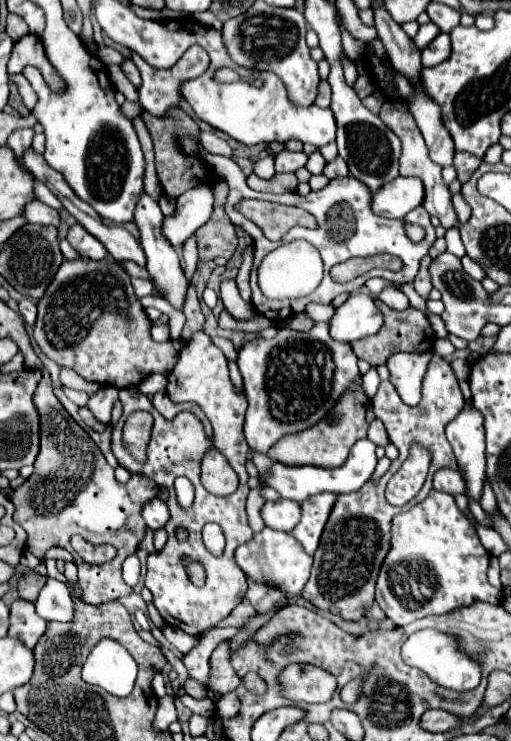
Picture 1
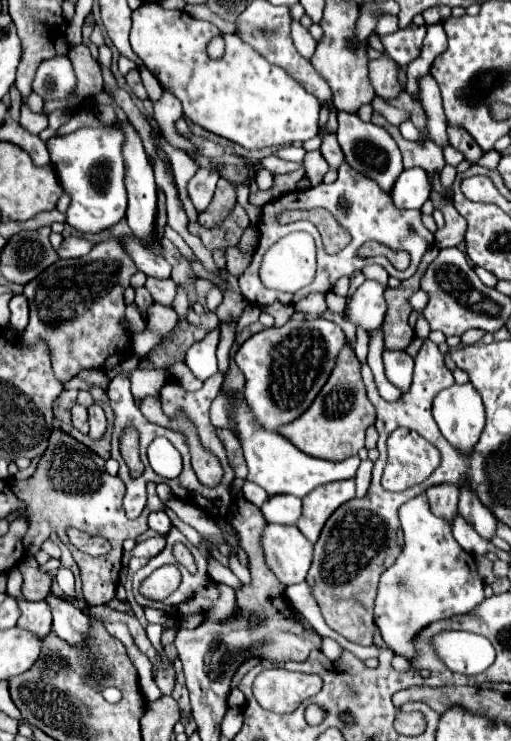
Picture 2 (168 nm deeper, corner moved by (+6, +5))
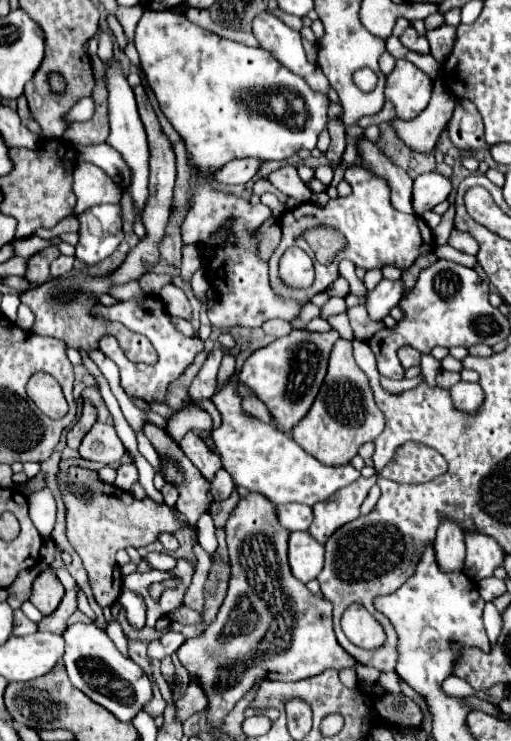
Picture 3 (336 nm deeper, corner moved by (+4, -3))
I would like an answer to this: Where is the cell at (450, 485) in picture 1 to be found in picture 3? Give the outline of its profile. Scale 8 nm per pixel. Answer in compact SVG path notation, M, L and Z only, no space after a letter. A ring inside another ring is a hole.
M440 524L436 540L434 540L434 556L438 562L438 568L442 572L460 572L464 566L464 556L466 556L466 544L464 544L464 534L456 524Z

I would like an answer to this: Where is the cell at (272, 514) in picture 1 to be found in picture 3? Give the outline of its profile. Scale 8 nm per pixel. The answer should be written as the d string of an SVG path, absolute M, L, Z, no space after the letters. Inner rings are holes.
M284 504L278 506L278 516L280 524L294 532L294 530L308 530L312 524L312 508L306 504Z

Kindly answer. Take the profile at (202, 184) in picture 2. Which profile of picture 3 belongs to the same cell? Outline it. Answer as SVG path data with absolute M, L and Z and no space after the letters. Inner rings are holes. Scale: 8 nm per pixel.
M260 158L232 160L216 174L216 182L220 182L220 184L230 184L230 182L246 184L248 180L254 178L254 174L260 170L262 164L264 164L264 160L260 160Z

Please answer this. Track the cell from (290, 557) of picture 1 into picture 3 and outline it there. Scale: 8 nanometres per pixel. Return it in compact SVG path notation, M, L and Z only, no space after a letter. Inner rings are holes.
M292 532L288 560L292 574L300 582L310 582L324 566L324 544L316 542L308 532Z

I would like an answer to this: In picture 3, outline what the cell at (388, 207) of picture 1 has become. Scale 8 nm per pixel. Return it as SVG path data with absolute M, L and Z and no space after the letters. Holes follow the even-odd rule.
M428 172L422 174L414 180L414 210L420 216L426 210L432 210L436 204L444 202L452 192L452 182L450 178L438 174L438 172Z

